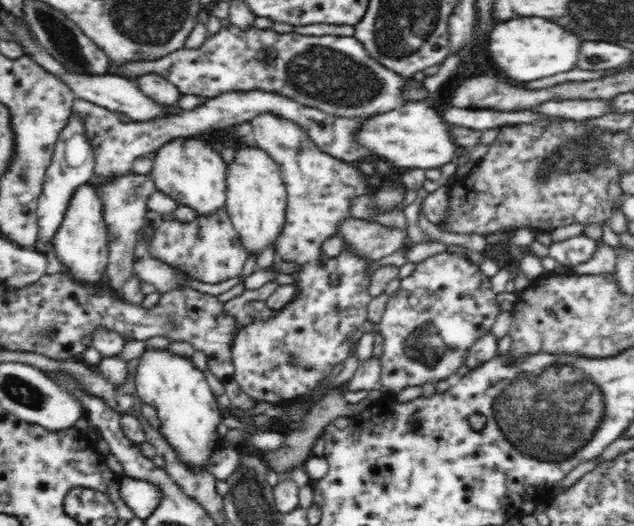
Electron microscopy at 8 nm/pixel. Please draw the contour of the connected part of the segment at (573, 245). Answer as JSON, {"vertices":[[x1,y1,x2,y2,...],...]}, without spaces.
{"vertices":[[582,233,559,243,551,242,548,248,549,256,556,263,571,269,588,263,592,254,598,250,598,243]]}

